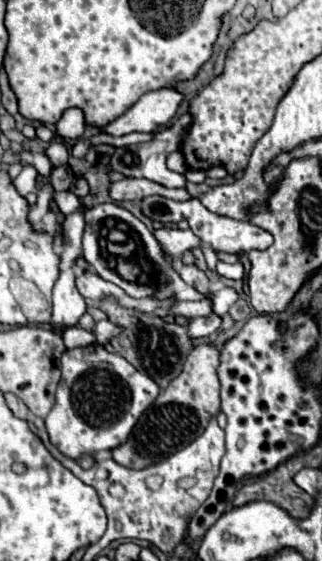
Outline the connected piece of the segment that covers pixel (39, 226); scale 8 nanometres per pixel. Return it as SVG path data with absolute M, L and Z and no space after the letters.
M46 183L44 187L40 187L40 197L38 201L30 207L30 213L28 213L28 223L32 225L32 229L36 233L46 233L46 225L44 225L44 215L48 211L48 205L50 205L50 199L52 199L52 185Z

